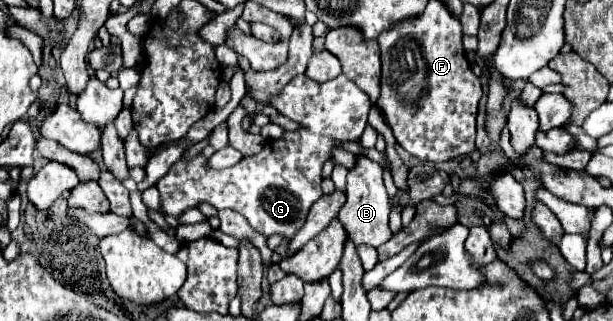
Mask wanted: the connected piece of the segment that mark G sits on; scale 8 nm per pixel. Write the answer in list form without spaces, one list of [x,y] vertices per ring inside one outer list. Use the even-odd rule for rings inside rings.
[[[304,74],[294,76],[278,94],[274,94],[268,100],[270,106],[274,106],[280,114],[286,114],[290,120],[300,124],[300,130],[294,132],[284,132],[276,140],[266,140],[262,152],[242,158],[238,164],[224,168],[224,170],[214,170],[208,166],[208,160],[202,154],[196,154],[192,158],[180,158],[166,176],[162,176],[156,182],[156,188],[160,192],[160,214],[164,216],[182,216],[188,208],[196,208],[202,202],[208,202],[216,210],[236,210],[240,212],[252,228],[258,228],[264,236],[272,234],[282,234],[284,238],[290,238],[298,228],[302,228],[306,220],[306,212],[310,206],[322,196],[322,166],[326,160],[332,158],[332,150],[338,148],[342,142],[358,142],[366,128],[368,120],[368,110],[372,108],[370,98],[362,94],[358,86],[352,84],[346,76],[338,76],[334,80],[328,80],[324,84],[314,84],[314,80],[306,78]]]

